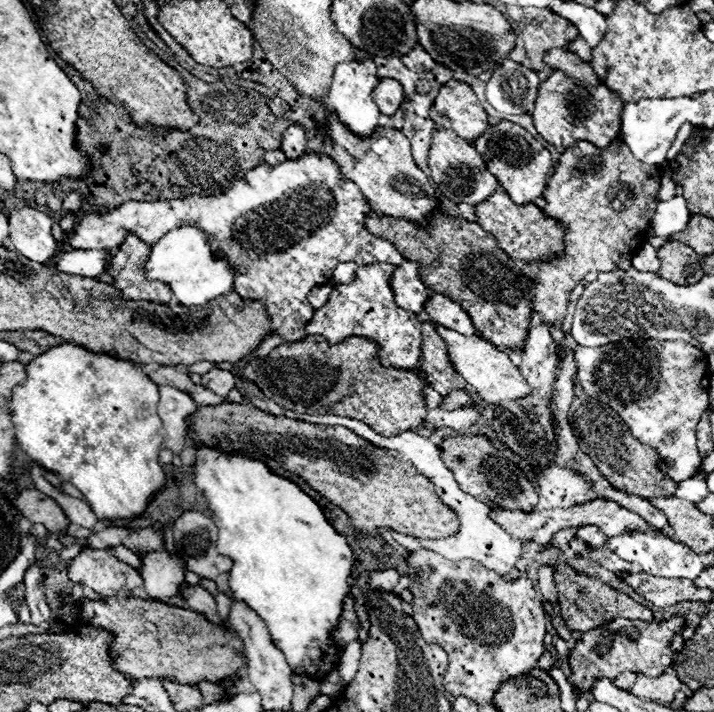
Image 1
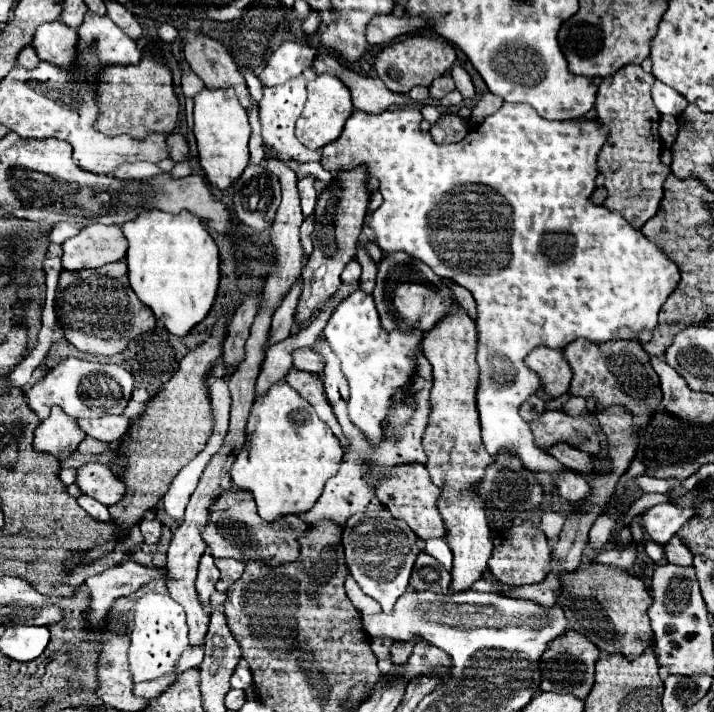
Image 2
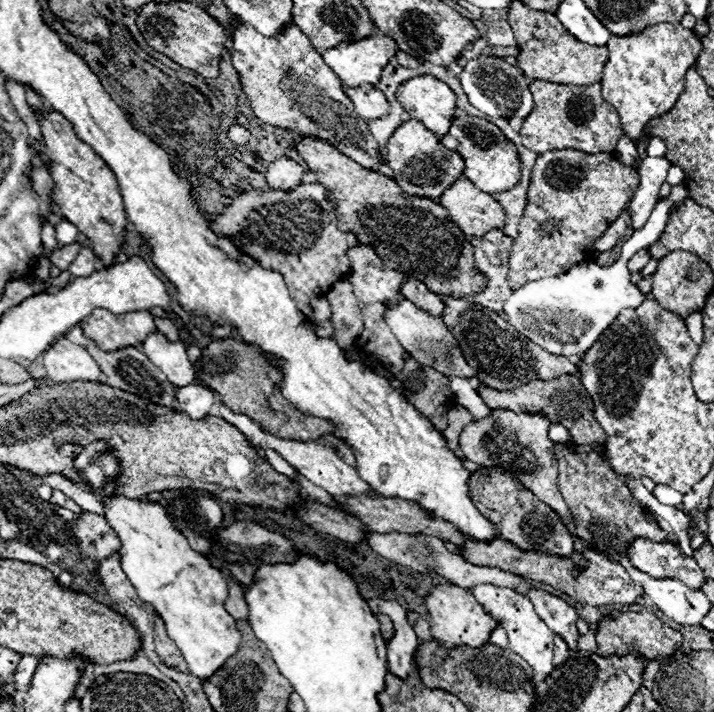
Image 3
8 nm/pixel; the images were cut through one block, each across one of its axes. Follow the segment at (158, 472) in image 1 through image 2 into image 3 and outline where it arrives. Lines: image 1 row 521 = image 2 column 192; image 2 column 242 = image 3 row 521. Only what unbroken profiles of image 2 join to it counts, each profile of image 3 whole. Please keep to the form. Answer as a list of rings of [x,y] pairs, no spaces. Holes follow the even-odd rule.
[[[110,490],[96,492],[96,496],[108,506],[106,520],[122,540],[122,568],[138,588],[138,598],[152,604],[162,616],[168,636],[182,652],[190,674],[202,682],[208,680],[238,652],[242,640],[236,620],[224,608],[228,598],[226,578],[202,554],[190,548],[188,540],[174,530],[172,520],[160,504],[112,496]]]

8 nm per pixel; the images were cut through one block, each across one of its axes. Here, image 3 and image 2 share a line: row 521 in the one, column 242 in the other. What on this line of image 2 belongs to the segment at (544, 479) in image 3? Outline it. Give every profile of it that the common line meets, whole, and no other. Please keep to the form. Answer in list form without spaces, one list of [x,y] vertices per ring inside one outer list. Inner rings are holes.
[[[224,558],[224,560],[216,560],[216,564],[220,570],[220,580],[216,582],[216,590],[226,592],[230,588],[230,584],[242,576],[244,562],[238,562],[234,558]]]

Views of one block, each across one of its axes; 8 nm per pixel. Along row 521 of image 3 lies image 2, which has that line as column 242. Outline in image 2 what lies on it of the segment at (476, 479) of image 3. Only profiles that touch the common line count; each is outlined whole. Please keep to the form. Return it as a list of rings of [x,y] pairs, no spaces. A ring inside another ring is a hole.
[[[228,490],[210,506],[210,520],[202,530],[202,540],[208,544],[214,558],[236,558],[242,562],[262,560],[270,566],[280,562],[294,562],[298,558],[298,536],[308,528],[298,516],[288,514],[278,522],[266,522],[258,516],[254,498],[248,490]]]

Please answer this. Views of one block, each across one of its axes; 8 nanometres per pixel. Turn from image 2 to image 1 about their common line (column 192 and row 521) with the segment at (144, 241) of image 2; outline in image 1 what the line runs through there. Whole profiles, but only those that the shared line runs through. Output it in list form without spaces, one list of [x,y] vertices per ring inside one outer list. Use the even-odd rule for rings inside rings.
[[[216,448],[196,450],[194,482],[204,492],[214,514],[212,518],[218,528],[218,552],[230,556],[234,562],[228,580],[232,596],[246,602],[266,622],[272,642],[282,650],[294,672],[322,682],[326,674],[338,670],[344,654],[344,646],[334,642],[330,632],[338,626],[344,598],[350,592],[354,554],[346,538],[326,522],[320,506],[308,494],[290,480],[272,474],[262,460],[222,454]]]

